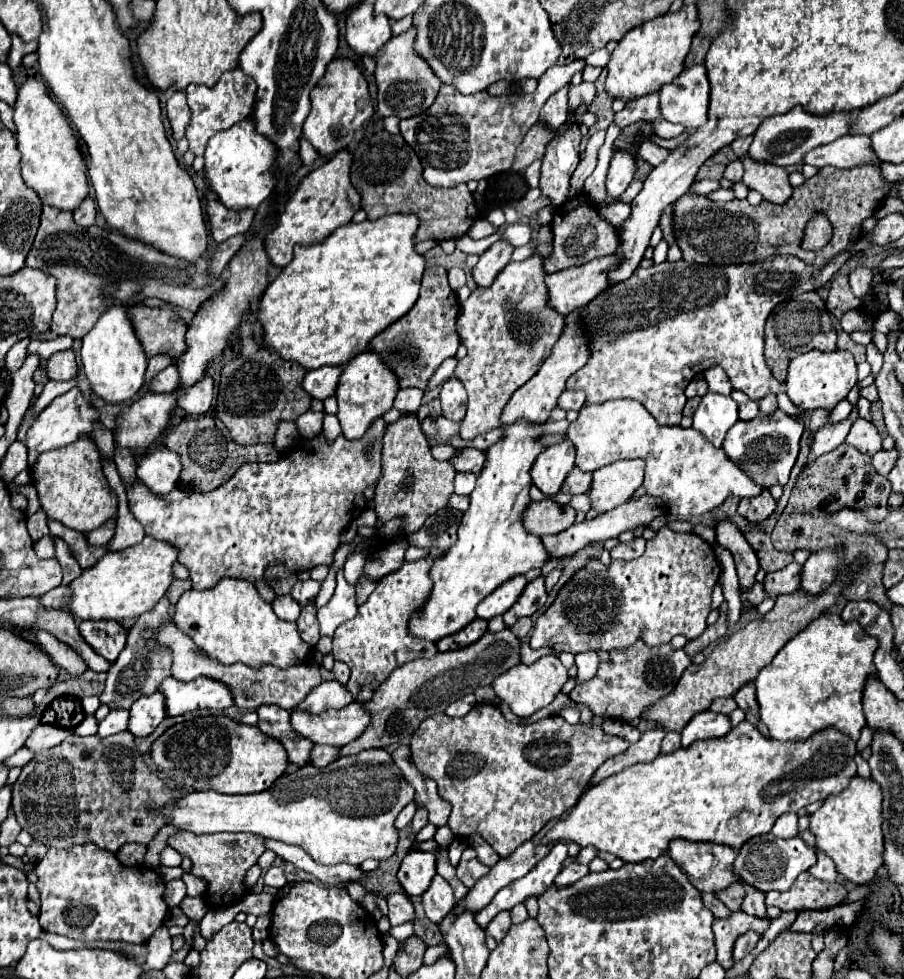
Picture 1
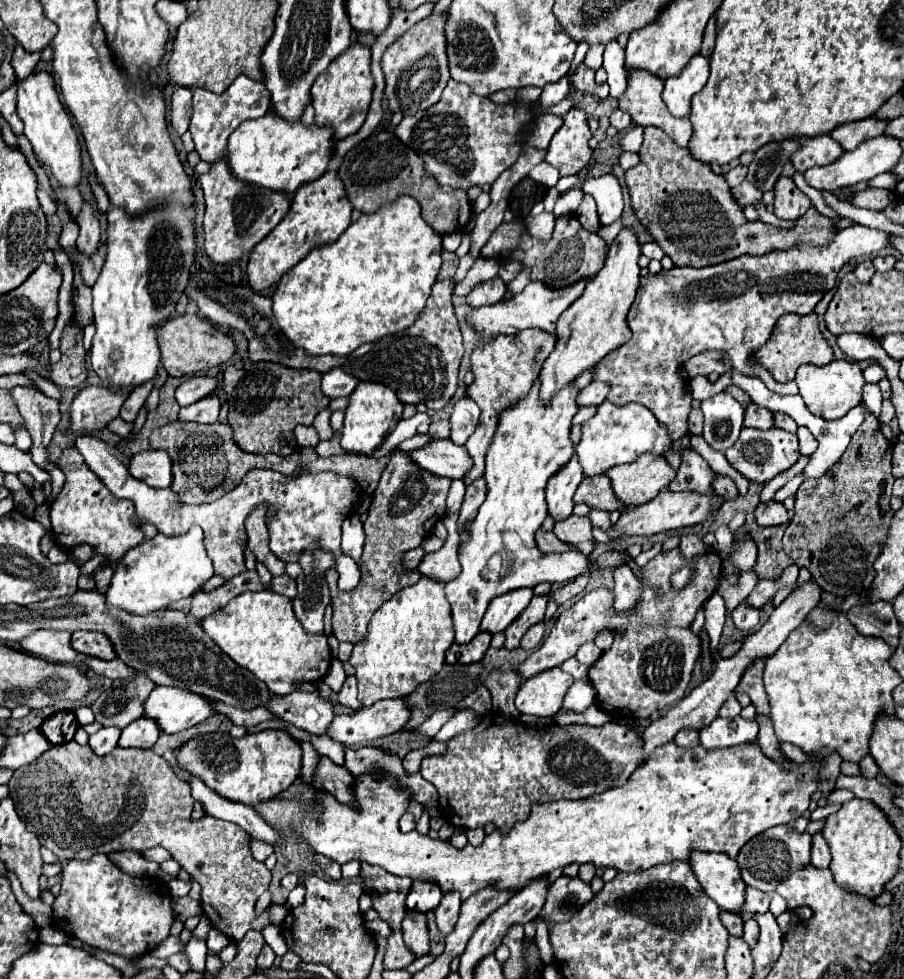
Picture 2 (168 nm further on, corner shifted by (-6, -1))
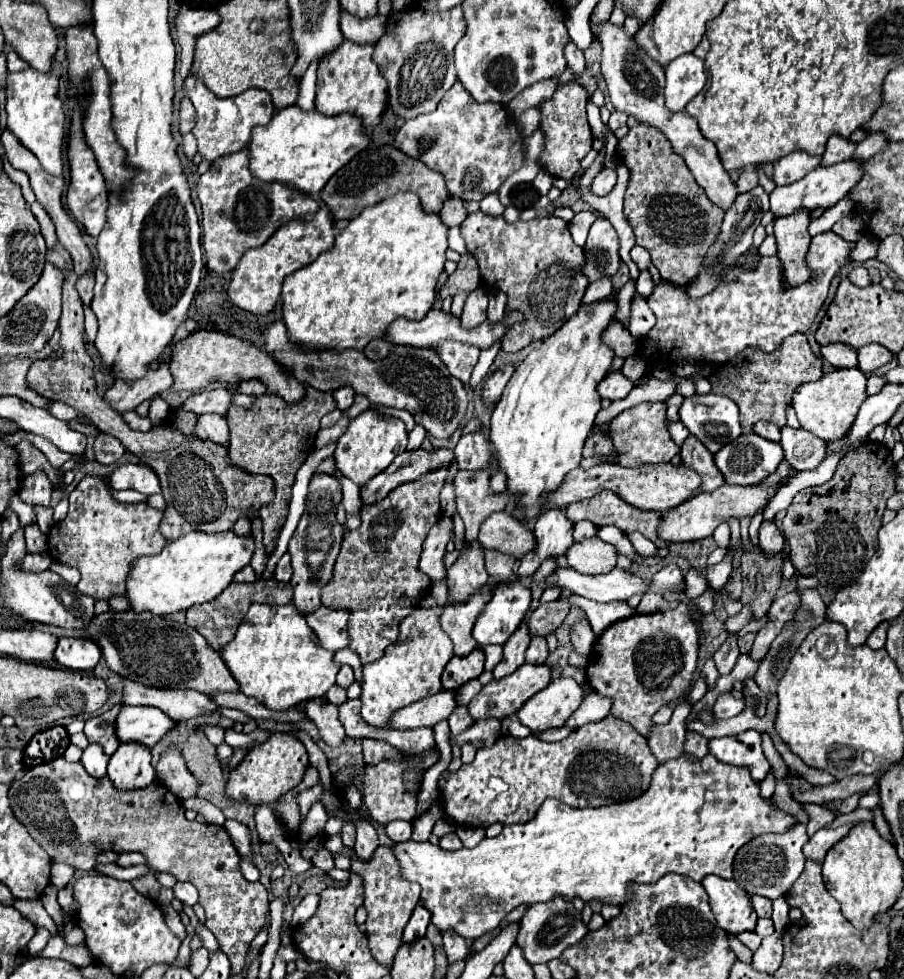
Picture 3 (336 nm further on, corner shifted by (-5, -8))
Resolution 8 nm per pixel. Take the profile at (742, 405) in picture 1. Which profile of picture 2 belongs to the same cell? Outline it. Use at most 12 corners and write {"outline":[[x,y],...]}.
{"outline":[[754,402],[746,408],[744,426],[774,426],[772,412]]}

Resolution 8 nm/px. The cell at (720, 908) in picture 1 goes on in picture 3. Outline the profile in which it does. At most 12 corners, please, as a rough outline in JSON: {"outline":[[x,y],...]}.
{"outline":[[729,935],[729,945],[739,961],[751,963],[753,953],[735,935]]}

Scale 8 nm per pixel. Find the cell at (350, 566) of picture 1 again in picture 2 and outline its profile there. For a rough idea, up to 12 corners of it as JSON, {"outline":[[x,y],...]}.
{"outline":[[352,514],[342,524],[342,552],[360,560],[362,520]]}

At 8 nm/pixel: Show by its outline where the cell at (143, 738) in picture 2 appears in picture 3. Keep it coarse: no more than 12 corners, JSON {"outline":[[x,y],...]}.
{"outline":[[119,745],[109,779],[123,791],[157,781],[143,745]]}

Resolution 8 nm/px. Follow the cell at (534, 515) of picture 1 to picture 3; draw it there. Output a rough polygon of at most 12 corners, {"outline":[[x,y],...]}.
{"outline":[[591,537],[575,543],[559,565],[585,575],[617,565],[613,545]]}

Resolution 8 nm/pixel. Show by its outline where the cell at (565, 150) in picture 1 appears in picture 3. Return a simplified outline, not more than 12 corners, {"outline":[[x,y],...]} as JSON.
{"outline":[[575,79],[539,103],[539,165],[573,181],[591,151],[587,93]]}

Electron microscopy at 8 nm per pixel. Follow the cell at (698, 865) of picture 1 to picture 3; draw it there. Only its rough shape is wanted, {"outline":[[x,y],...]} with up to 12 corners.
{"outline":[[733,879],[701,881],[729,935],[753,931],[751,897]]}

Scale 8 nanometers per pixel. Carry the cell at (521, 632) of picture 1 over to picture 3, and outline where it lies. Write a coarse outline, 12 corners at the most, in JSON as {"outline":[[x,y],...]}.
{"outline":[[533,637],[525,653],[531,665],[543,665],[549,657],[545,637]]}

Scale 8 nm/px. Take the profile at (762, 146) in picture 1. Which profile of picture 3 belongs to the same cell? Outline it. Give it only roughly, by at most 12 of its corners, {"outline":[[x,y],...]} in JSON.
{"outline":[[763,187],[737,197],[707,249],[689,299],[711,293],[751,247],[769,211]]}

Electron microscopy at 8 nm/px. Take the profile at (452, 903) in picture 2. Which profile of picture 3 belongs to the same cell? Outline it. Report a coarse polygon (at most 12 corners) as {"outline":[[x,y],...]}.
{"outline":[[443,933],[449,963],[463,961],[467,941],[455,933]]}

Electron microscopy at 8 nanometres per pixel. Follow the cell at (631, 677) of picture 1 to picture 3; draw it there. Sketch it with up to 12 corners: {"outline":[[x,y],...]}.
{"outline":[[703,611],[607,627],[585,667],[611,715],[649,737],[691,685]]}

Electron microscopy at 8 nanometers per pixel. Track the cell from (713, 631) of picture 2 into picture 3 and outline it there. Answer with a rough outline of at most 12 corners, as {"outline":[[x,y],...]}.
{"outline":[[699,677],[686,700],[694,705],[707,692],[707,684]]}

